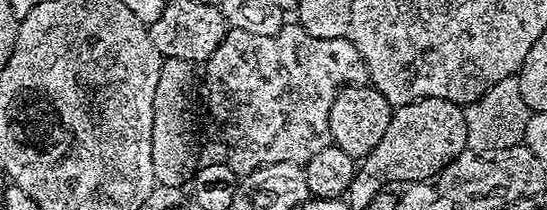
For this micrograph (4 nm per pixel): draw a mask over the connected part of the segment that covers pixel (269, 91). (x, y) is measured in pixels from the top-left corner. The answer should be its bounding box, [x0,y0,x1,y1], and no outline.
[203,24,370,176]

